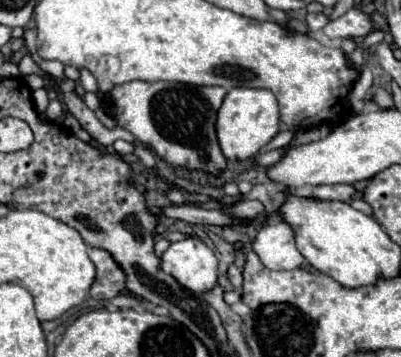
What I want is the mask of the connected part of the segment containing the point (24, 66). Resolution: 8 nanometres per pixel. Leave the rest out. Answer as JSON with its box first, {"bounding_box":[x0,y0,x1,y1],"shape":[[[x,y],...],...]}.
{"bounding_box":[19,52,45,78],"shape":[[[27,52],[23,58],[21,58],[21,62],[19,62],[19,72],[23,74],[23,76],[29,76],[29,74],[37,74],[37,76],[41,76],[41,78],[45,78],[45,70],[41,70],[41,66],[31,58],[31,54]]]}

